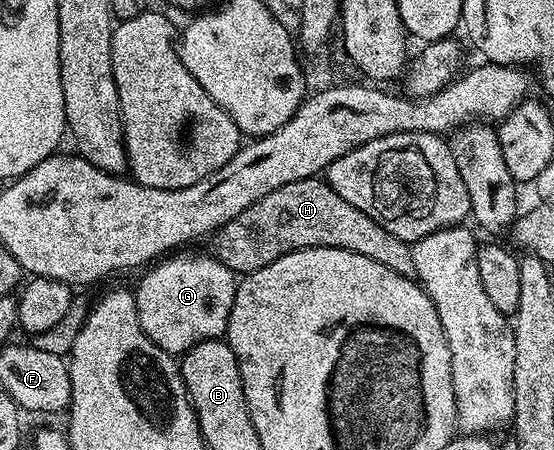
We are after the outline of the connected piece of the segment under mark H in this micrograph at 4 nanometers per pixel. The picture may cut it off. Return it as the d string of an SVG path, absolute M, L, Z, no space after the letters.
M312 177L300 179L298 182L287 183L280 186L271 194L266 194L253 206L248 206L237 218L223 225L215 235L217 259L223 261L233 272L247 275L249 272L256 272L262 266L266 266L288 253L304 249L304 244L314 247L336 247L346 249L370 259L380 262L386 266L395 267L398 259L402 257L402 244L396 236L385 230L384 226L372 220L365 212L358 210L333 190L332 185L325 179Z

